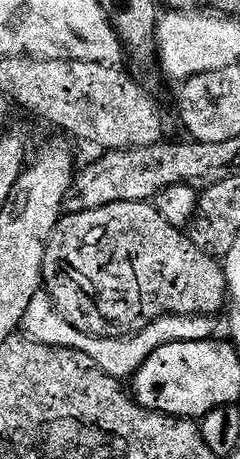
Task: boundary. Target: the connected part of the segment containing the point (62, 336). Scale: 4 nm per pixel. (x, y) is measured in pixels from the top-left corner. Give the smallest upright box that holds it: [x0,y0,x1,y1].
[19,290,217,382]

